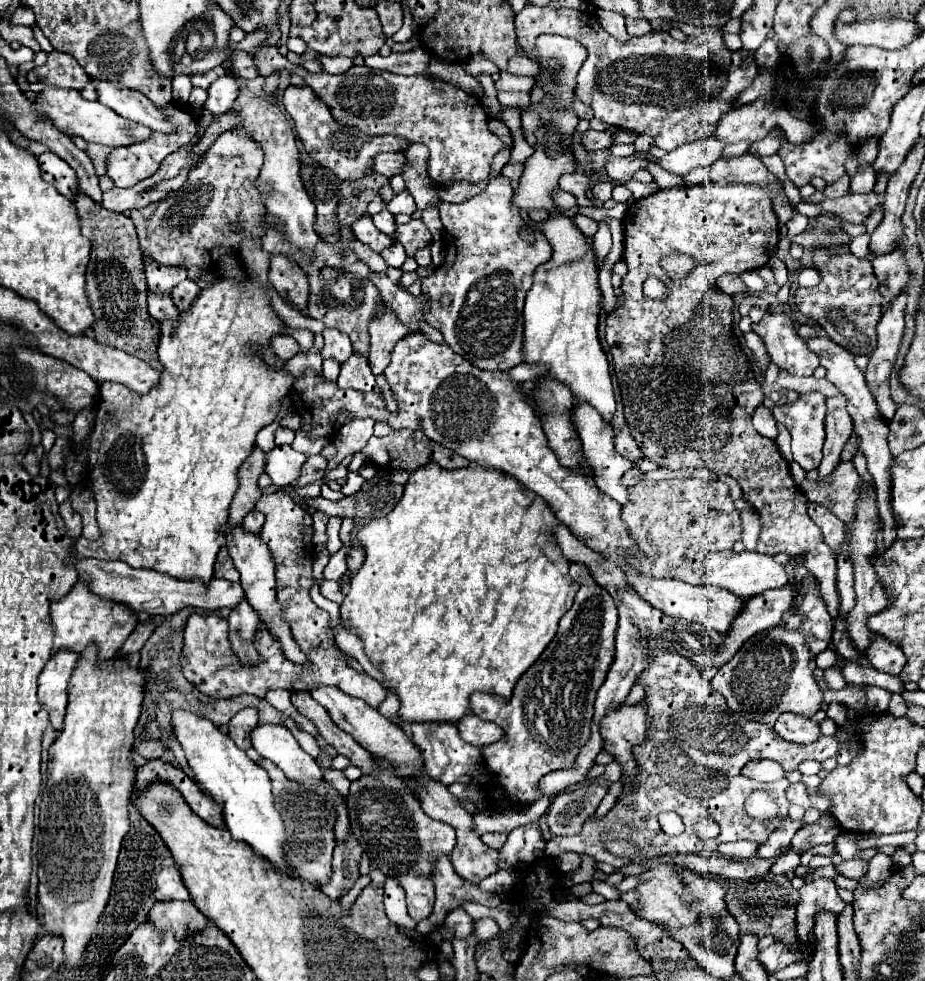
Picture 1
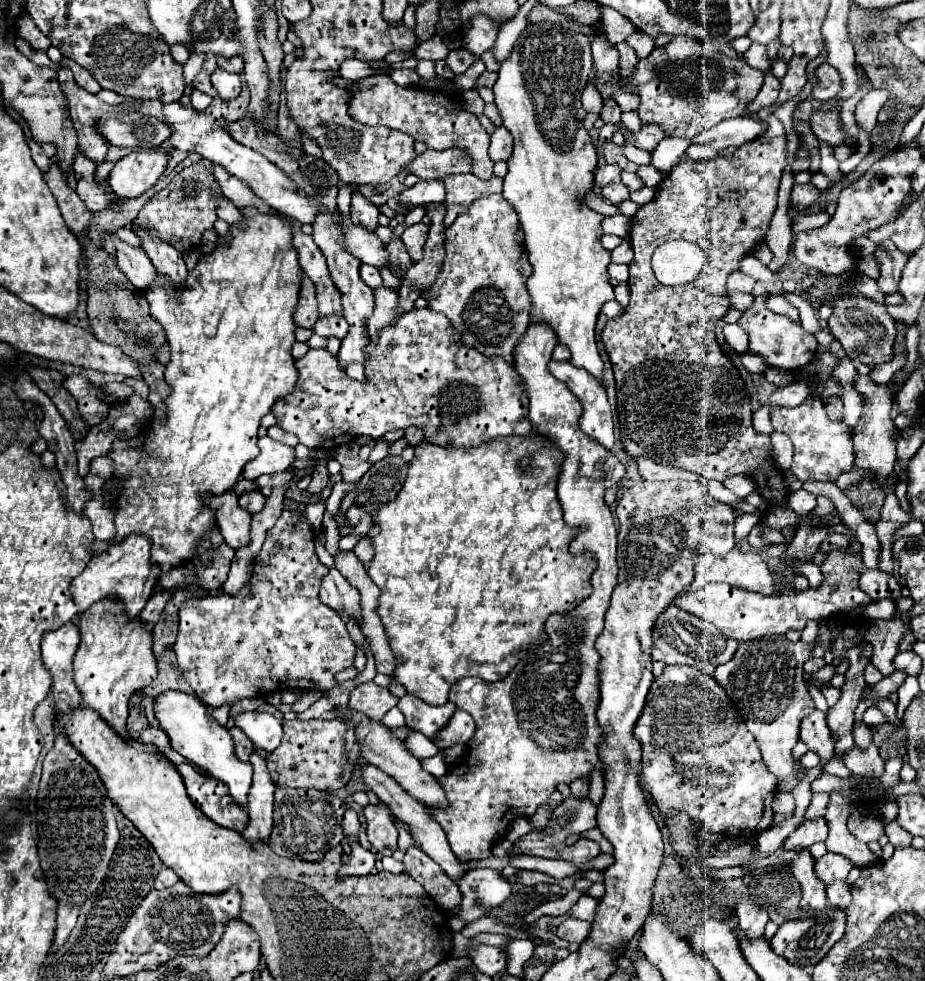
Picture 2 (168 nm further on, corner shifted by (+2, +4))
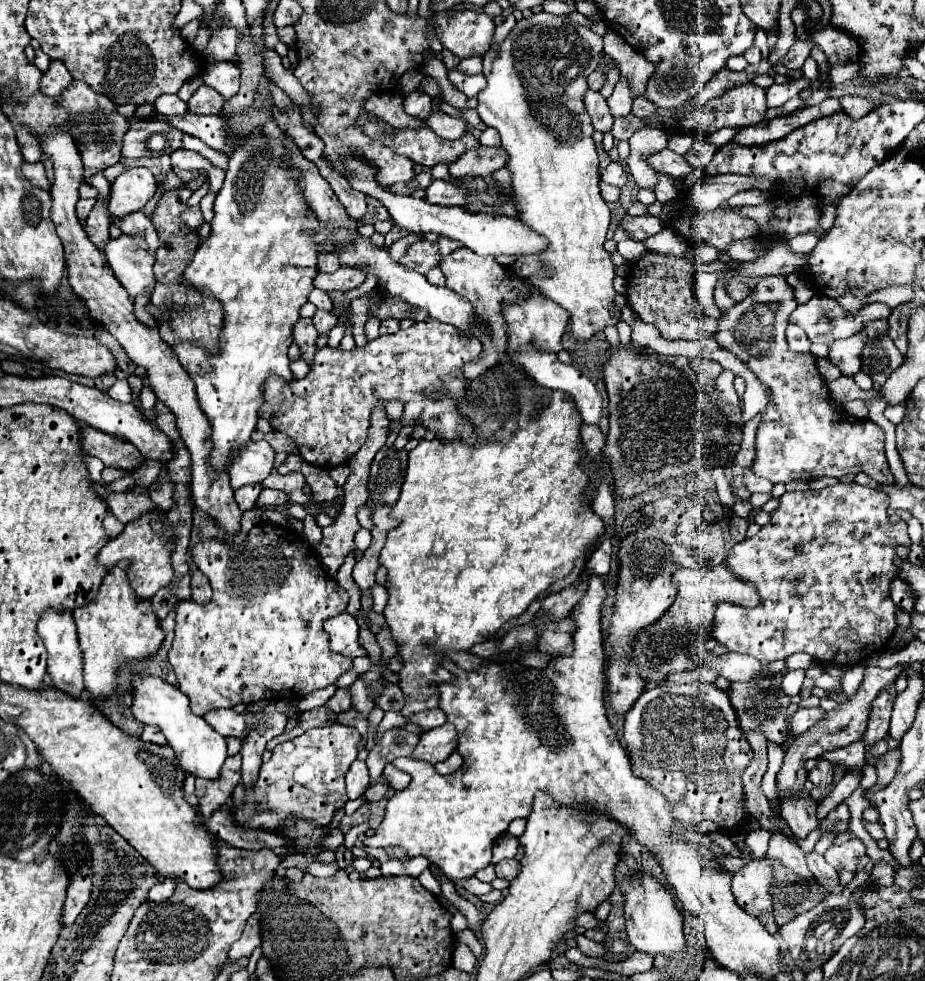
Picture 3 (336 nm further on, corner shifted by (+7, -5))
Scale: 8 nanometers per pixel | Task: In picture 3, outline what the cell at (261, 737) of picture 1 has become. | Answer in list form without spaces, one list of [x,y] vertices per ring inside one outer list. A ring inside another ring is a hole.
[[[215,709],[211,713],[205,713],[203,719],[221,735],[225,737],[237,737],[243,739],[247,735],[247,725],[243,721],[243,715],[235,709]]]

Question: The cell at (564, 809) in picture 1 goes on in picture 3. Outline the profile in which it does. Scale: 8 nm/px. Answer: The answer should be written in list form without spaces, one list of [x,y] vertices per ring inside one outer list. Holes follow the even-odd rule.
[[[503,859],[503,861],[495,867],[495,871],[497,871],[497,877],[499,877],[499,879],[513,881],[513,879],[517,877],[517,873],[519,873],[519,863],[517,863],[517,859]]]

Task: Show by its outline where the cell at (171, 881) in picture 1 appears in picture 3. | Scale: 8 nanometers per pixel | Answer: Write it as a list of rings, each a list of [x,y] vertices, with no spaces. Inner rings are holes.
[[[165,879],[163,883],[159,883],[157,887],[153,887],[149,891],[149,901],[155,901],[155,903],[161,903],[165,899],[169,899],[175,891],[175,881],[173,879]]]

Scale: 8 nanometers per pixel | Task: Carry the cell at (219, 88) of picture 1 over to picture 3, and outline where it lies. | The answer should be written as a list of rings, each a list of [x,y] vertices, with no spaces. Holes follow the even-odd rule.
[[[211,61],[201,73],[205,85],[219,91],[223,97],[231,99],[239,91],[239,67],[233,61]]]

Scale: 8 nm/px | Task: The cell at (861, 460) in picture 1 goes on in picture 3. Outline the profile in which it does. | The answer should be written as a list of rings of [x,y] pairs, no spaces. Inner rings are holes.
[[[817,293],[809,303],[805,305],[799,305],[793,313],[791,313],[791,323],[799,325],[805,329],[807,337],[811,343],[833,343],[837,339],[845,339],[845,337],[851,337],[855,335],[861,325],[867,321],[867,319],[877,319],[877,317],[889,317],[891,315],[891,307],[885,305],[885,303],[871,303],[867,305],[867,309],[863,309],[861,313],[845,313],[841,309],[841,305],[837,305],[837,301],[833,301],[831,297],[825,297],[823,293]],[[819,297],[819,299],[817,299]]]

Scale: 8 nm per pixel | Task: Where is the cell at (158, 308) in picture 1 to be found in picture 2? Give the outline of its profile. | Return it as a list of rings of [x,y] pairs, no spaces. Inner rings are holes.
[[[106,234],[102,246],[110,248],[110,252],[114,252],[114,256],[118,260],[118,268],[122,268],[122,272],[128,274],[128,280],[136,288],[146,292],[148,284],[152,284],[154,278],[158,276],[158,270],[154,268],[150,258],[142,250],[132,248],[130,244],[122,242],[116,234]]]

